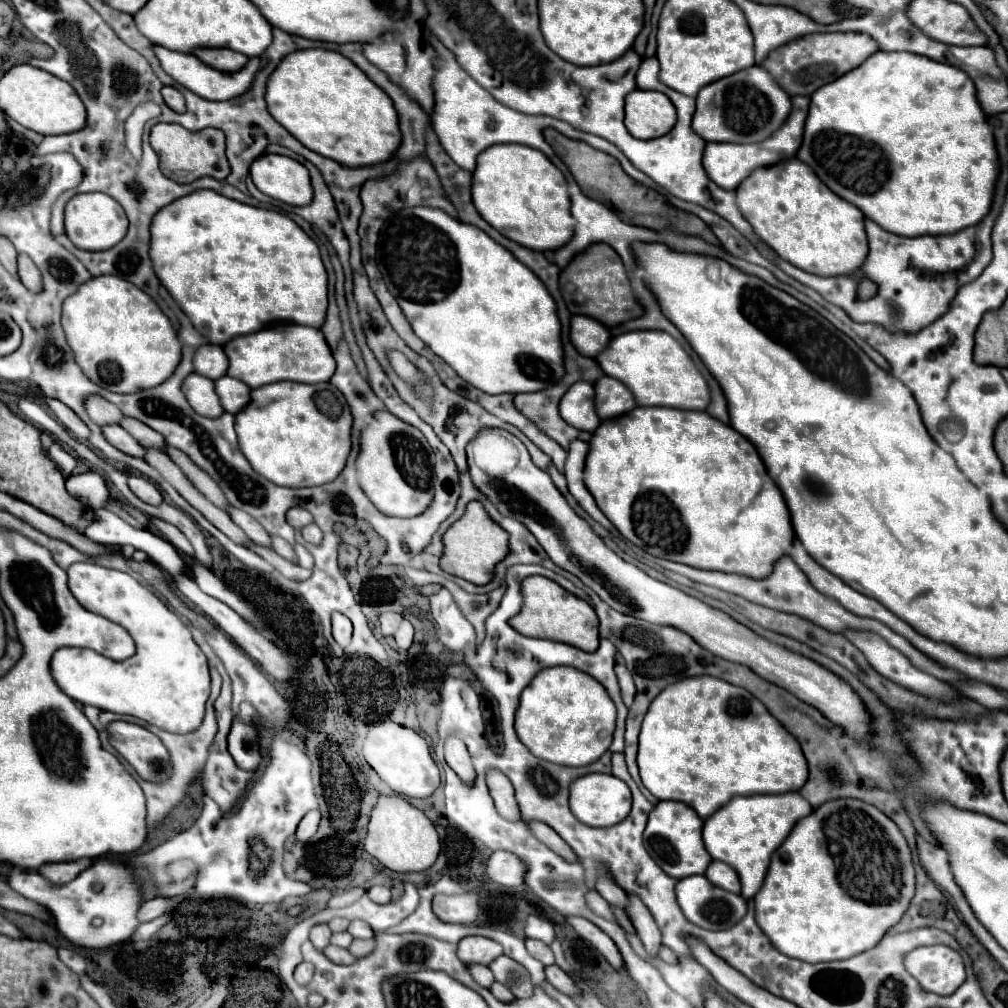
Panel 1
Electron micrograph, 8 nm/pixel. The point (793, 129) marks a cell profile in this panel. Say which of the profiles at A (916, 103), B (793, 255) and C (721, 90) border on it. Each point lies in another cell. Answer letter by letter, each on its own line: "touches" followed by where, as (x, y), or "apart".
A: touches (804, 126)
B: touches (763, 166)
C: touches (758, 141)

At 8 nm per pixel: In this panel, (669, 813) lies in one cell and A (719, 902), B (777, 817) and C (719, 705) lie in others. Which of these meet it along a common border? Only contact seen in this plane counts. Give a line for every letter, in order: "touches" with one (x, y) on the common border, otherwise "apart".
A: touches (691, 875)
B: touches (704, 842)
C: touches (686, 804)

